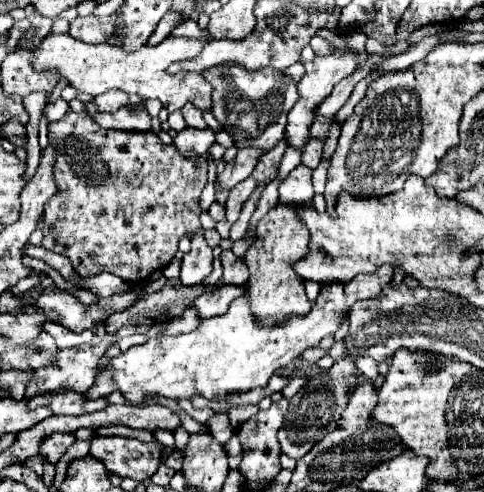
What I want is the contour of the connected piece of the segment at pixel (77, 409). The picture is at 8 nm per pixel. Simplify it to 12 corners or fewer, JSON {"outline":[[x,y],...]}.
{"outline":[[81,392],[41,394],[31,408],[49,406],[53,414],[91,414],[109,404]]}

